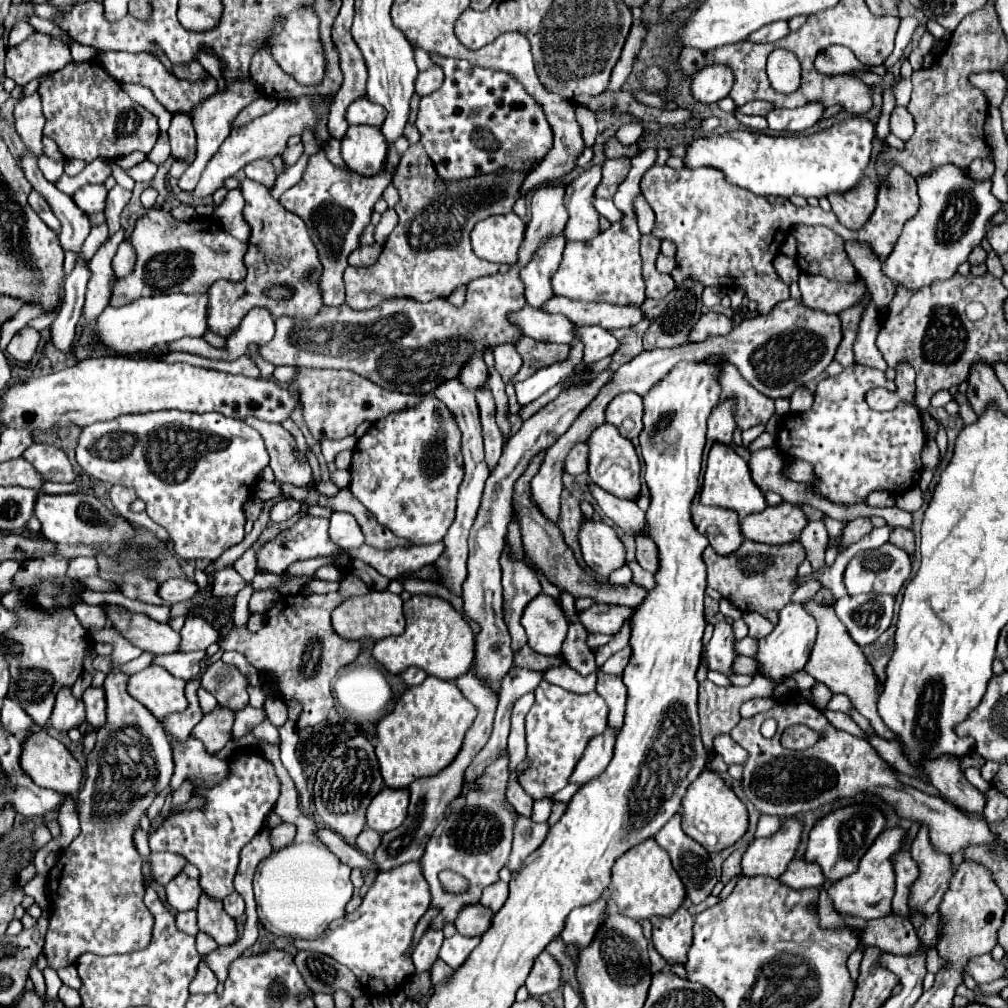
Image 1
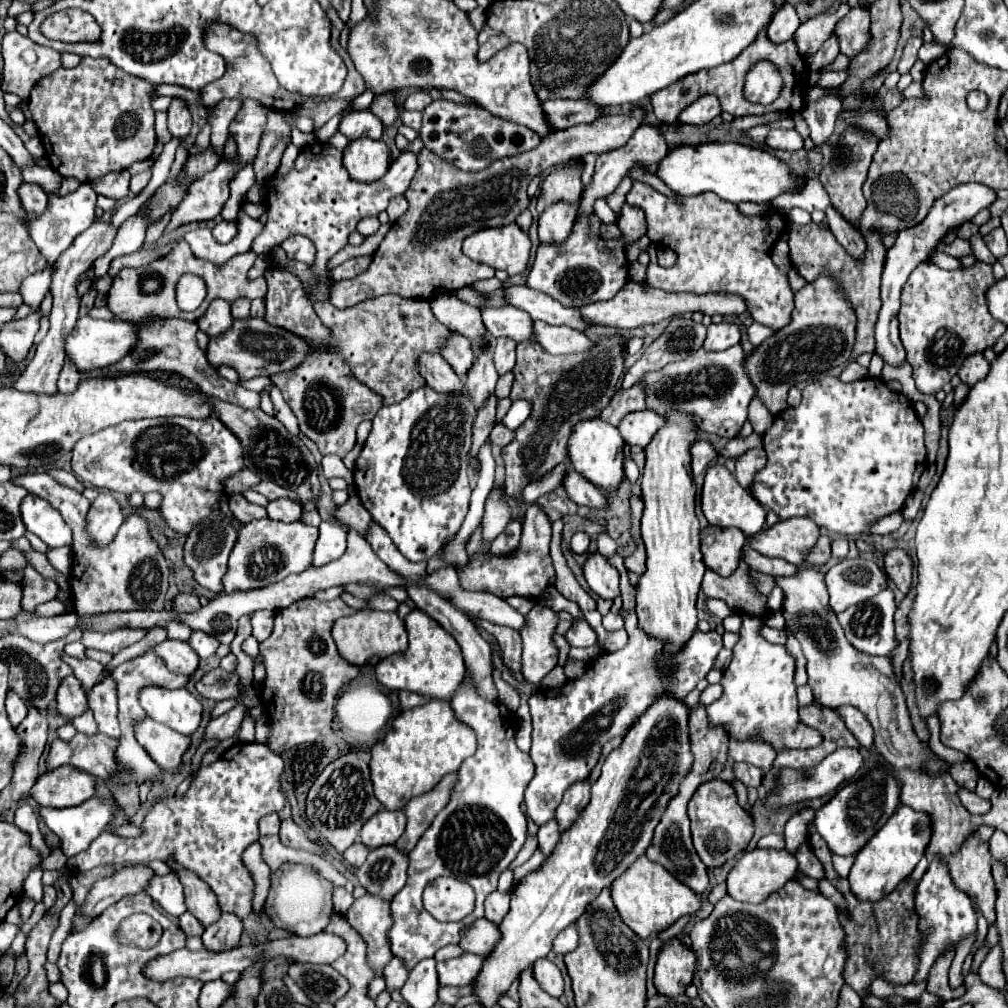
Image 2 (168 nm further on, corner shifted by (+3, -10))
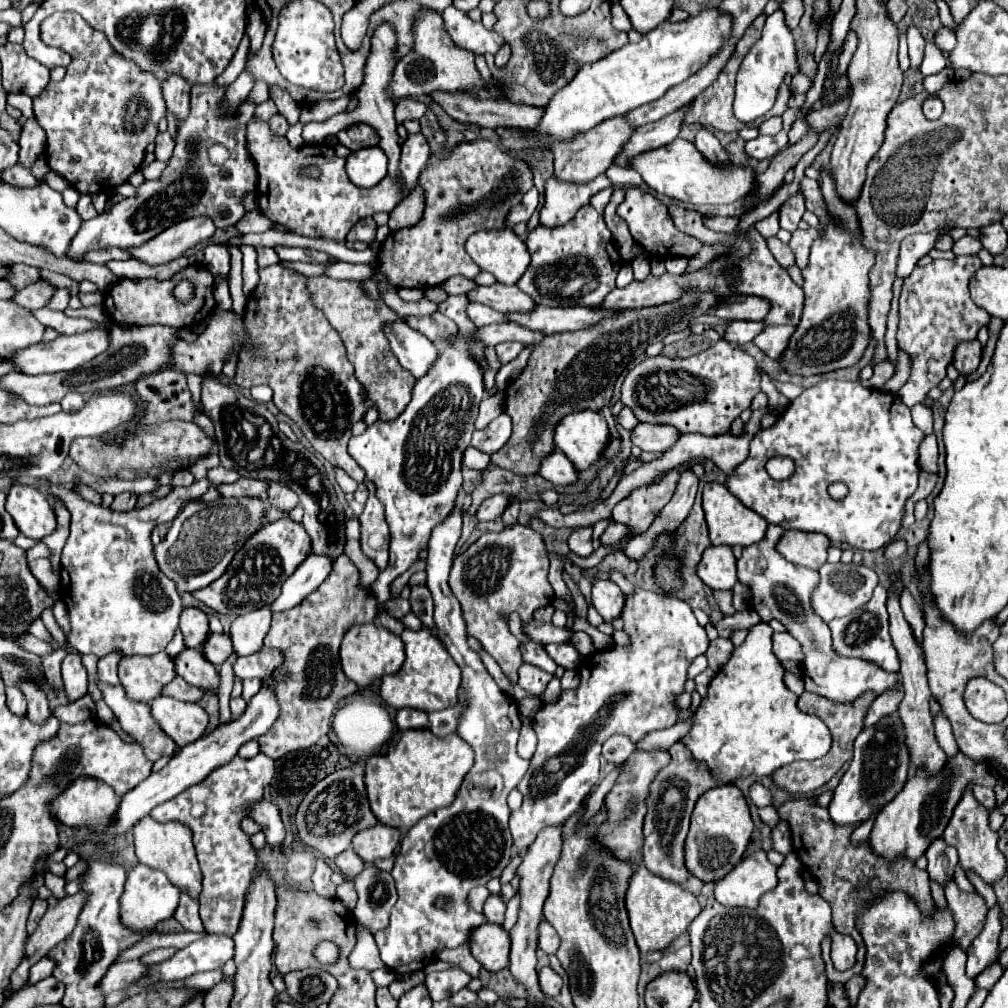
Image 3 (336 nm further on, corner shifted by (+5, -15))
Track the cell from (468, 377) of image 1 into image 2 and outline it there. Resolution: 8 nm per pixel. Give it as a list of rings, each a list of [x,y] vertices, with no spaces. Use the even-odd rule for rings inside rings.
[[[452,333],[448,337],[448,343],[446,343],[446,347],[442,349],[440,355],[450,363],[450,367],[460,377],[464,377],[466,371],[470,371],[470,367],[474,365],[474,351],[470,349],[468,339],[458,335],[458,333]]]

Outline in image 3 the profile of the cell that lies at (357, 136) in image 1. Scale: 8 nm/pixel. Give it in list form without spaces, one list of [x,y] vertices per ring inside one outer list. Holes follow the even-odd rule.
[[[378,146],[360,148],[346,158],[346,174],[358,188],[372,188],[386,176],[386,164],[388,158]]]

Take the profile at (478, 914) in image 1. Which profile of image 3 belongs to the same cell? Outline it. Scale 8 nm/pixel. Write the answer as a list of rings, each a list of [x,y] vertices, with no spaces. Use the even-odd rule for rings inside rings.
[[[482,924],[470,936],[474,958],[490,972],[504,970],[510,954],[510,934],[498,924]]]

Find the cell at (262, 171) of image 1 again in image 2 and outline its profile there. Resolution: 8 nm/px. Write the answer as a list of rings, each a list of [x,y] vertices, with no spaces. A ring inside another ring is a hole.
[[[268,111],[268,125],[258,147],[258,155],[252,163],[256,183],[264,185],[266,179],[270,179],[276,173],[288,143],[290,143],[290,127],[284,123],[282,111]]]

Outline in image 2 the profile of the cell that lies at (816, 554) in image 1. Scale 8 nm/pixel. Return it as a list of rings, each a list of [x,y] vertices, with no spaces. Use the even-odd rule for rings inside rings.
[[[820,535],[818,543],[814,545],[814,551],[810,551],[810,555],[806,555],[804,563],[808,567],[820,567],[830,559],[830,537]]]

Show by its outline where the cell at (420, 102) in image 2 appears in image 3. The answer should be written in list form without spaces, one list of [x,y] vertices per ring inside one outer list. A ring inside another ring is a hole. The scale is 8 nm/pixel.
[[[400,98],[396,102],[396,122],[402,124],[404,120],[420,120],[426,112],[426,104],[416,100],[416,98]]]

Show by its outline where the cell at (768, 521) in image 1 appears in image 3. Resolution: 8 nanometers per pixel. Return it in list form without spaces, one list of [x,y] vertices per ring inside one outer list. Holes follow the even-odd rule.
[[[786,530],[778,542],[778,552],[792,564],[818,570],[828,558],[830,540],[824,534]]]

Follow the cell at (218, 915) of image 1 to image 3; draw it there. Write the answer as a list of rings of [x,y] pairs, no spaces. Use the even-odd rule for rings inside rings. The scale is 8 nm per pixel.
[[[144,816],[140,822],[134,824],[132,832],[134,832],[138,860],[154,870],[162,870],[172,880],[172,884],[176,884],[180,890],[188,890],[192,898],[198,898],[202,890],[202,874],[200,874],[200,866],[196,860],[190,828],[176,820],[168,824],[160,824],[152,820],[150,816]]]

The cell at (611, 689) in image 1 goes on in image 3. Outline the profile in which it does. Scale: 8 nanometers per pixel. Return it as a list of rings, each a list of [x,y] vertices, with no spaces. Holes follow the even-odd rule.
[[[616,734],[610,736],[604,744],[602,744],[602,756],[606,760],[610,760],[612,764],[622,764],[628,760],[628,756],[634,752],[634,742],[628,736]]]

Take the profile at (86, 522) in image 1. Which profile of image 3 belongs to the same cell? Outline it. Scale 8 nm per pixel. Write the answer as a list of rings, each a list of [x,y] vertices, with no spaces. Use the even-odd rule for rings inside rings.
[[[14,484],[8,490],[6,512],[14,518],[18,530],[28,538],[42,540],[56,528],[56,516],[48,498],[34,486]]]

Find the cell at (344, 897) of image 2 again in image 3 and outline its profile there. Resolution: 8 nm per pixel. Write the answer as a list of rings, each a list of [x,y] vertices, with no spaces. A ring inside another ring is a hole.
[[[318,858],[318,860],[316,860],[316,870],[314,870],[314,874],[312,874],[312,882],[314,882],[314,890],[316,890],[318,894],[326,896],[326,898],[336,896],[336,886],[332,884],[330,874],[332,874],[330,866],[328,866],[322,858]]]

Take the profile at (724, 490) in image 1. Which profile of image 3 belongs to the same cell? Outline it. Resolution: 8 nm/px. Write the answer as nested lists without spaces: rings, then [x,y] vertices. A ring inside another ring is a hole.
[[[712,482],[704,486],[704,512],[706,512],[706,522],[708,522],[708,530],[710,530],[710,540],[714,546],[750,546],[756,544],[764,538],[768,522],[752,512],[750,508],[746,508],[736,496],[732,496],[728,492],[728,488],[724,488],[724,484]]]

